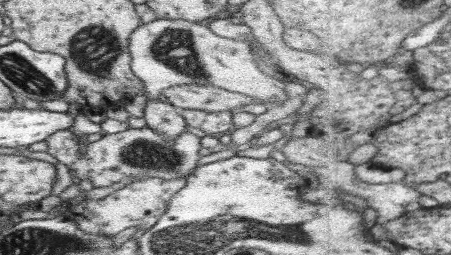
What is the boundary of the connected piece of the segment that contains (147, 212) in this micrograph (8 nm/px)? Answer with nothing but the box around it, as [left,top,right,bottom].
[62,177,185,236]

